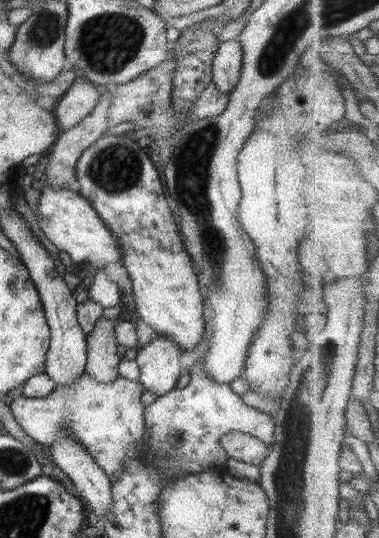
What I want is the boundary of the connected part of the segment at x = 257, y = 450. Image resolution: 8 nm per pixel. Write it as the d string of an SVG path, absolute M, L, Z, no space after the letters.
M227 432L223 435L219 443L228 458L259 466L267 457L269 448L257 438L253 439L243 432Z

